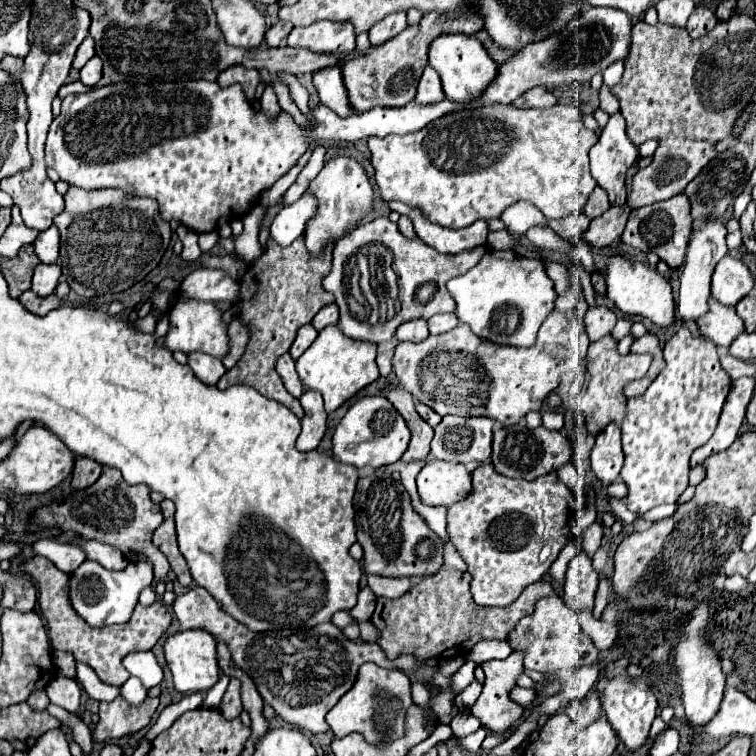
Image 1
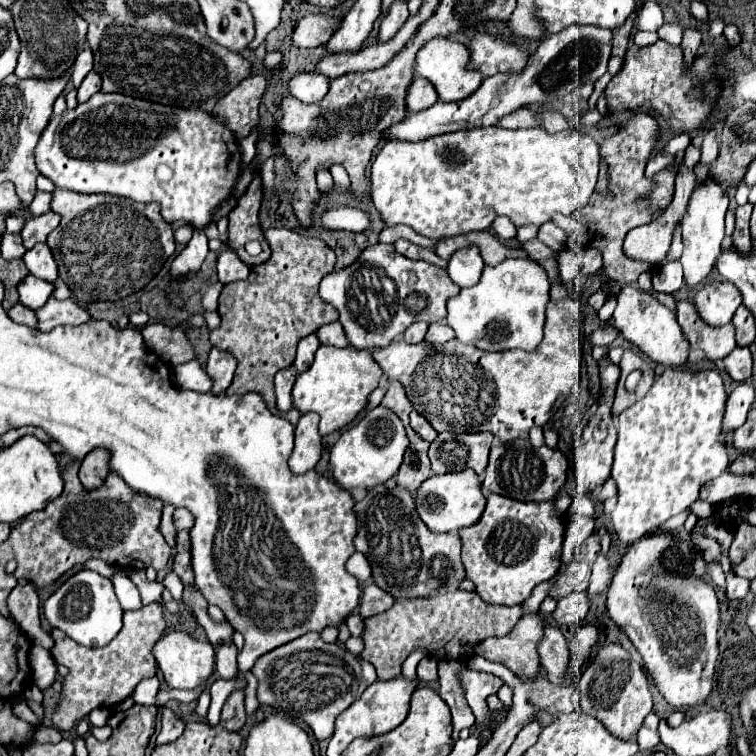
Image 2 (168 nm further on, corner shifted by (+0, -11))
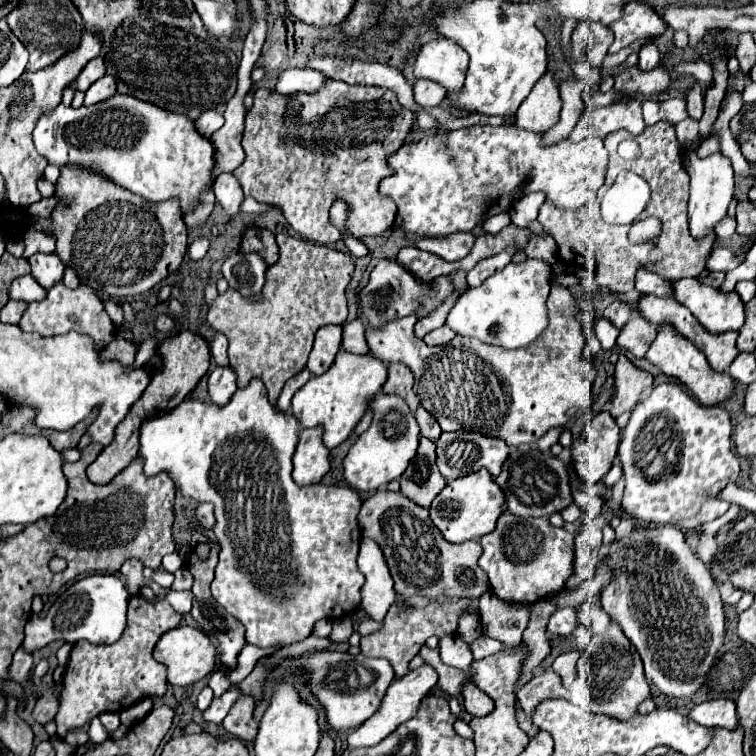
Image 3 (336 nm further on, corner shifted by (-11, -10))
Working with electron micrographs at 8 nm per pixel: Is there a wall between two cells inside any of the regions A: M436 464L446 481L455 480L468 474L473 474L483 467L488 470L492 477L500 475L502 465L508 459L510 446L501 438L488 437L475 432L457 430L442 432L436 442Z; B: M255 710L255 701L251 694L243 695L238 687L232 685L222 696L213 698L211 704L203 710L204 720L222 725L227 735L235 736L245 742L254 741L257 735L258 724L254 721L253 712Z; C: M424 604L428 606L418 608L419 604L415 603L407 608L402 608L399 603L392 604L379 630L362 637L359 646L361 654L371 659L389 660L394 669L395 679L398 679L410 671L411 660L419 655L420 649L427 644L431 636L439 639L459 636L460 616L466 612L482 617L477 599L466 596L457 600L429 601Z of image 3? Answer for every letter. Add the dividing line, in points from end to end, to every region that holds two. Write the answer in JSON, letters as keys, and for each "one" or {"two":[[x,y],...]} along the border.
{"A":"one","B":{"two":[[242,695],[231,705],[221,722],[222,724]]},"C":"one"}

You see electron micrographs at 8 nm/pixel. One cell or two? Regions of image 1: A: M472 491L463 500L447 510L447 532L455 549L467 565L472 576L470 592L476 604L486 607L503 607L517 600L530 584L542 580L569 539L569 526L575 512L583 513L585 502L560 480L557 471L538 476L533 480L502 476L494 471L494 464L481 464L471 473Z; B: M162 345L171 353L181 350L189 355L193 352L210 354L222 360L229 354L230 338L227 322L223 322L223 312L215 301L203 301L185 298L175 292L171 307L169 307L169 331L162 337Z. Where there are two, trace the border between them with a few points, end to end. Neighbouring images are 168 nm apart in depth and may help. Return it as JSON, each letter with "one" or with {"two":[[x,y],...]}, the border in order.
{"A":"one","B":"one"}

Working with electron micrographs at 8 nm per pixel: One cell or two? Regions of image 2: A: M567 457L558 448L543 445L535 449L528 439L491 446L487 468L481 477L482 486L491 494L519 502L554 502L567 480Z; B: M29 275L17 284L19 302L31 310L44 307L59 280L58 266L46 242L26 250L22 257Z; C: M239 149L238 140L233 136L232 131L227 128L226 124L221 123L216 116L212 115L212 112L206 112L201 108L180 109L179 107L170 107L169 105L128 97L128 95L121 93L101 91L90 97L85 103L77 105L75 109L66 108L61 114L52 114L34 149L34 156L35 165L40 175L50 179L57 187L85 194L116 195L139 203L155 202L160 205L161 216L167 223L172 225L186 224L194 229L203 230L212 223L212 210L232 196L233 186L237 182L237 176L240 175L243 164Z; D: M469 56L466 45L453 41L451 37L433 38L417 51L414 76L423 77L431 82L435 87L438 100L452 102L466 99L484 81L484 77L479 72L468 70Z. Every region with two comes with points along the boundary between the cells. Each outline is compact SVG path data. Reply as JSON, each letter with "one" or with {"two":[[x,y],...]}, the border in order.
{"A":"one","B":{"two":[[29,274],[41,278],[53,284]]},"C":"one","D":"one"}

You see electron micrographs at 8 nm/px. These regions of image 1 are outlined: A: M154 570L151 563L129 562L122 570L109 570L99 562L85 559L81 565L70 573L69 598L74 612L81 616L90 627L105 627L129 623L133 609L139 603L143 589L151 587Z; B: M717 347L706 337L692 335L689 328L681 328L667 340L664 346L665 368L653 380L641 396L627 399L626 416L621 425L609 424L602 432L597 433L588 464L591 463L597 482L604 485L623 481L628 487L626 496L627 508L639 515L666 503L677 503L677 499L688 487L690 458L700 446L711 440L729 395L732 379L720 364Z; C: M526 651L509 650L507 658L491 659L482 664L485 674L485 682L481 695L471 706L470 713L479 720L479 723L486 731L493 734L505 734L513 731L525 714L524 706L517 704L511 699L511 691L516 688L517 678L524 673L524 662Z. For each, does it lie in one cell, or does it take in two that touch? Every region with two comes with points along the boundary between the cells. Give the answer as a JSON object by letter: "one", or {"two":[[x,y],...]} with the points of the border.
{"A":"one","B":{"two":[[620,425],[623,462],[619,472],[619,479]]},"C":"one"}

